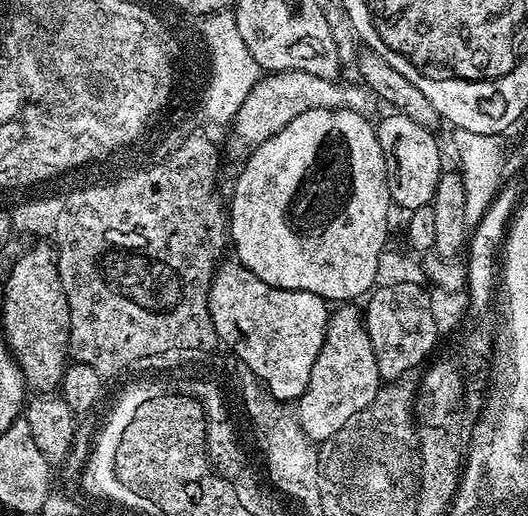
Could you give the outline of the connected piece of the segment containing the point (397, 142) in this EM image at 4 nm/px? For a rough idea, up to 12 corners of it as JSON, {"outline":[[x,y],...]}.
{"outline":[[389,112],[375,129],[392,205],[430,205],[438,135]]}

